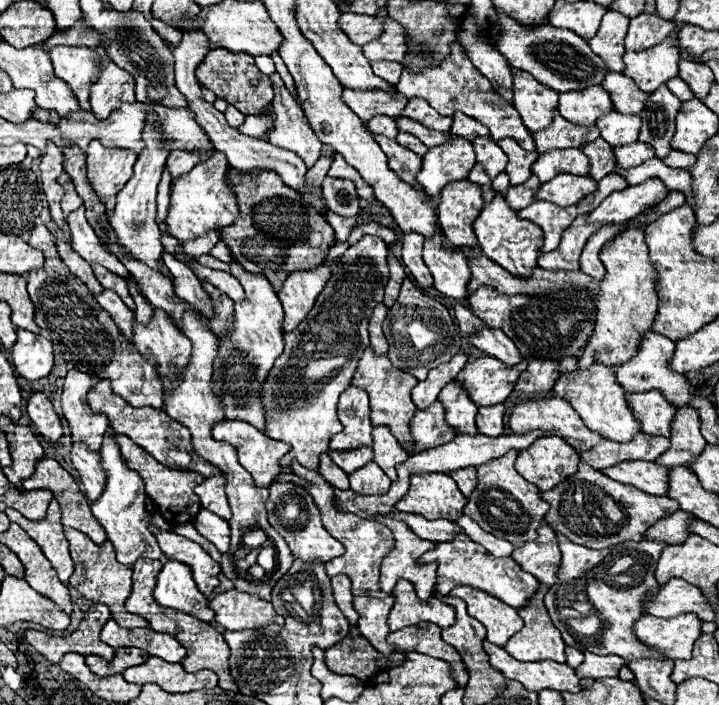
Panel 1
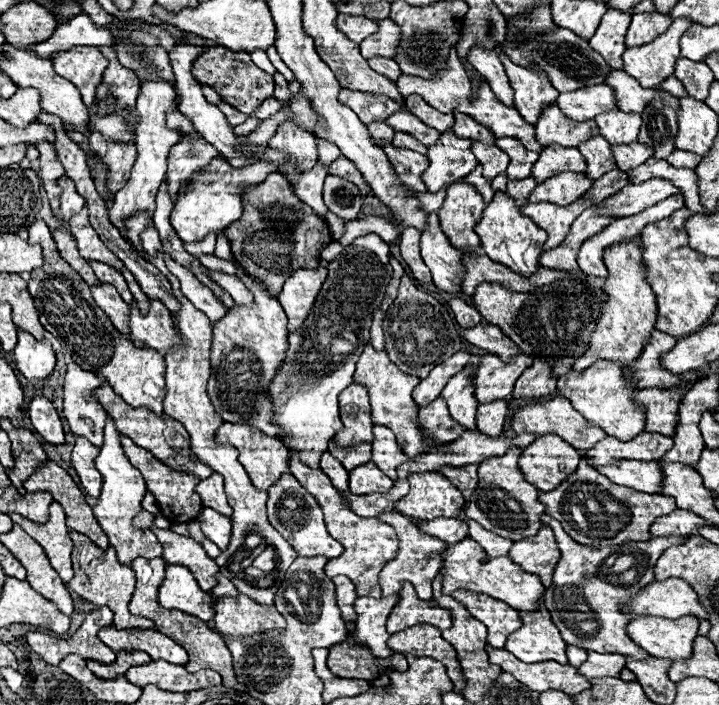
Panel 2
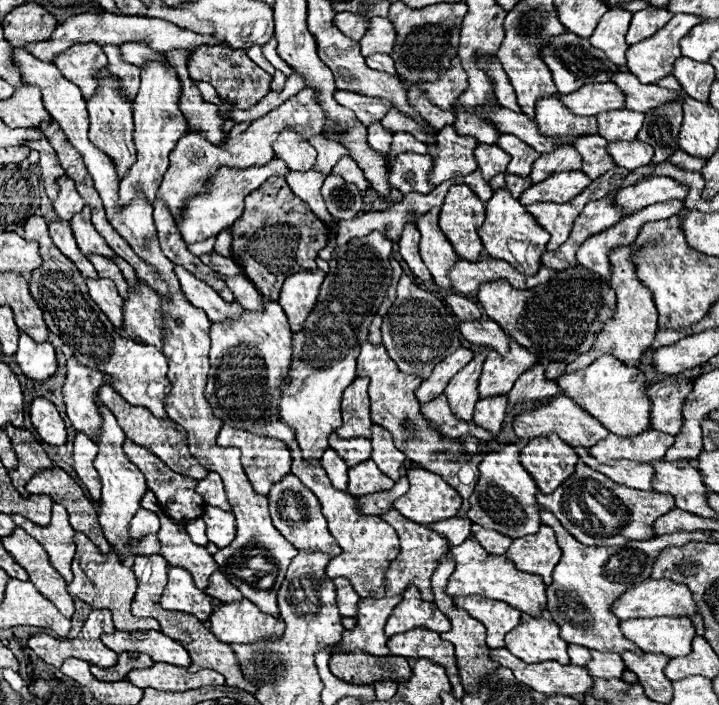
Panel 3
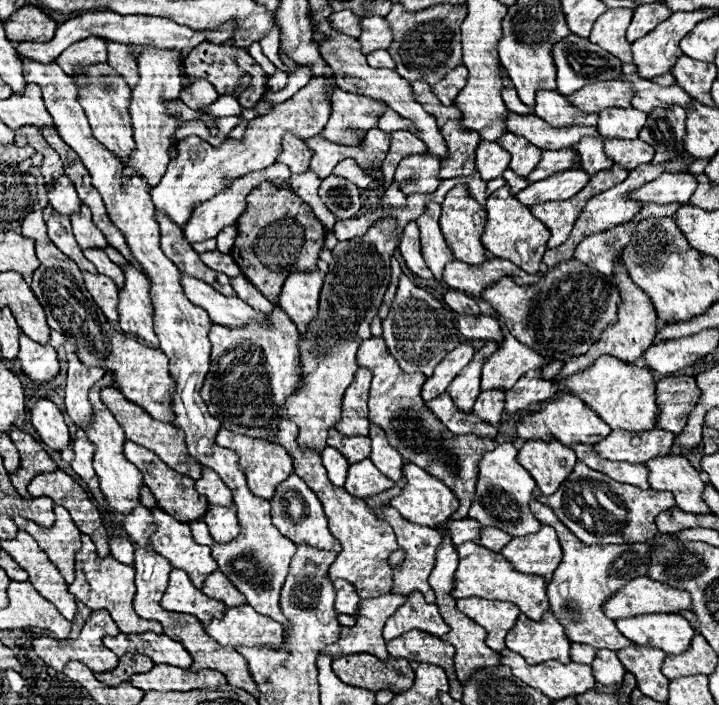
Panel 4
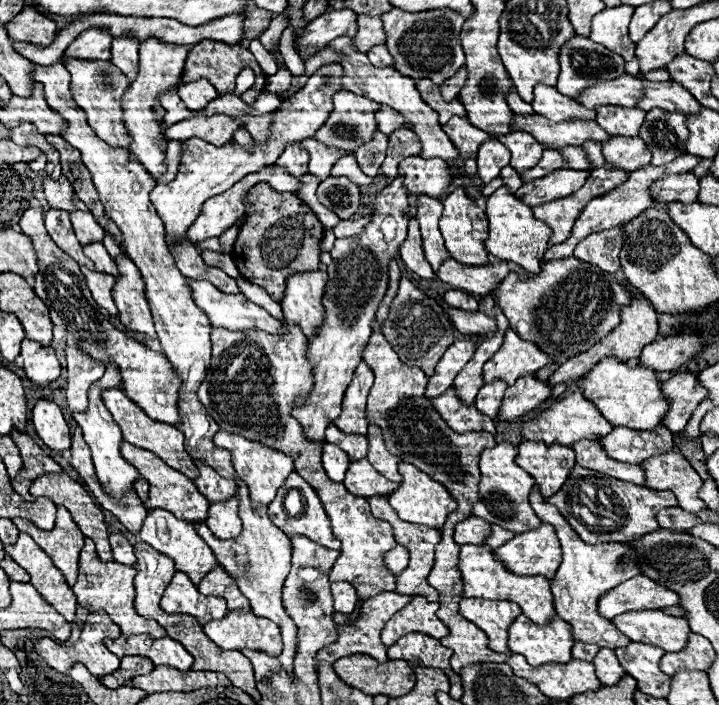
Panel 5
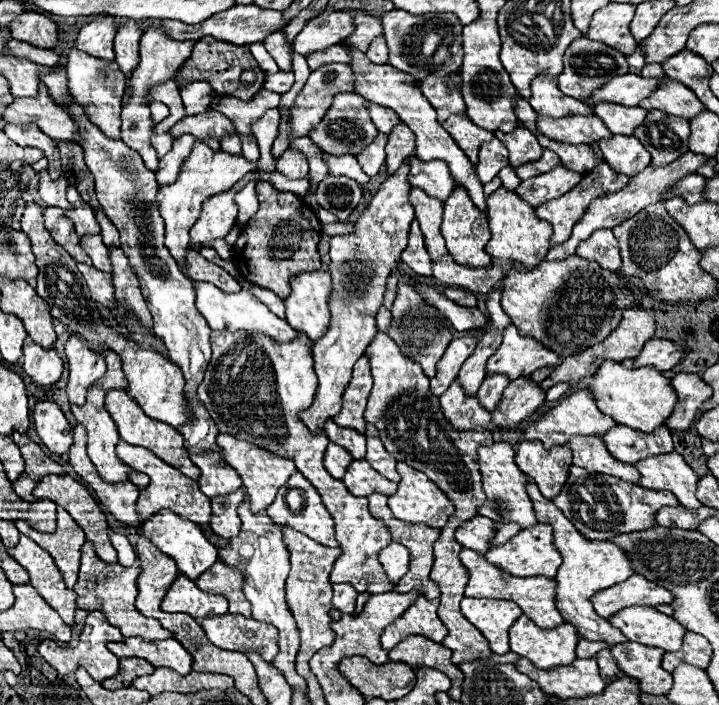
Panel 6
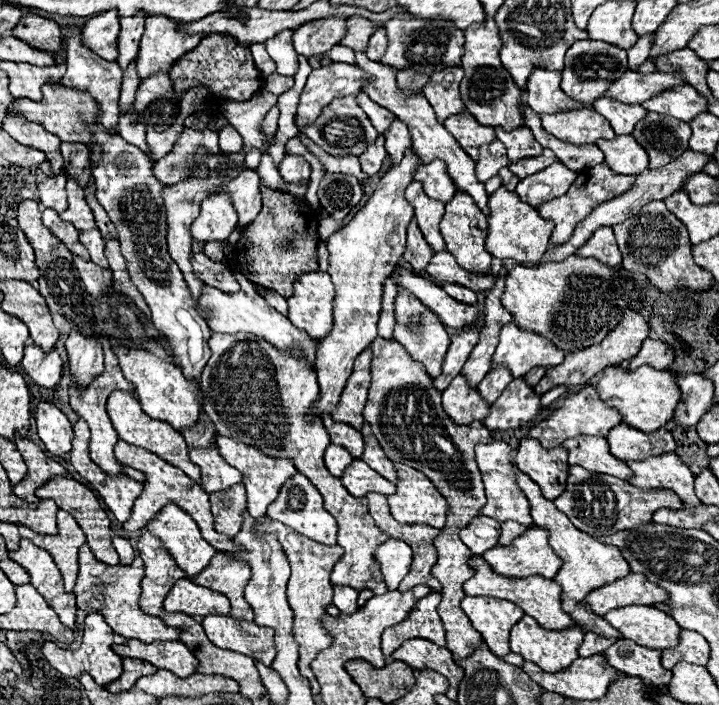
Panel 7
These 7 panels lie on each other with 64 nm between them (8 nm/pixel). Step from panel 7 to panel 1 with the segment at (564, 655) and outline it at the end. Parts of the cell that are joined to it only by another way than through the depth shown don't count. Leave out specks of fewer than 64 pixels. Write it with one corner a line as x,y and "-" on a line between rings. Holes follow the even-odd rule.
540,584
538,592
532,596
530,604
520,608
518,614
524,620
524,628
506,642
504,650
520,662
538,662
538,660
556,660
560,664
566,662
560,630
552,624
546,608
544,594
548,588

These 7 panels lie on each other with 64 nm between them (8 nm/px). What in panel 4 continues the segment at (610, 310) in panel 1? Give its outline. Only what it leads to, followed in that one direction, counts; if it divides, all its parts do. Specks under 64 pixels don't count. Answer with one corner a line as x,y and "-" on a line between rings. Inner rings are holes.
616,262
616,272
614,272
614,280
616,280
616,286
620,288
622,292
622,304
618,306
618,322
608,326
608,330
600,336
600,340
582,356
570,360
568,364
562,366
562,370
558,372
558,376
554,378
554,382
560,382
560,380
566,380
568,376
576,374
576,372
582,372
586,370
590,364
594,364
602,354
610,354
618,360
624,360
624,362
636,362
638,358
642,358
644,350
654,344
654,336
658,332
658,316
656,316
656,310
650,302
650,298
638,288
634,286
634,282
630,280
628,272
626,272
626,266
622,262

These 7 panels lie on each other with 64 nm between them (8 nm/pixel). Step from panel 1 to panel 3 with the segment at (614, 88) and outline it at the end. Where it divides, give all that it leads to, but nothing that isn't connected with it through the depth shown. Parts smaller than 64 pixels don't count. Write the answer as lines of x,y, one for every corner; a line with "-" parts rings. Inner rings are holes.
618,72
612,82
616,82
622,92
626,94
626,108
634,112
648,112
652,108
658,108
662,104
684,100
682,92
674,92
668,88
660,88
656,84
642,84
634,74
630,72

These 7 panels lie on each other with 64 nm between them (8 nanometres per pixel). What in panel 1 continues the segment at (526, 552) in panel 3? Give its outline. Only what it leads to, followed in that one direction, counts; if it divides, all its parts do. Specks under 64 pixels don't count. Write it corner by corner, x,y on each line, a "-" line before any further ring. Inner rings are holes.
542,524
538,528
538,538
514,548
512,558
522,566
522,570
534,574
542,584
552,586
558,582
556,572
560,566
560,548
556,532

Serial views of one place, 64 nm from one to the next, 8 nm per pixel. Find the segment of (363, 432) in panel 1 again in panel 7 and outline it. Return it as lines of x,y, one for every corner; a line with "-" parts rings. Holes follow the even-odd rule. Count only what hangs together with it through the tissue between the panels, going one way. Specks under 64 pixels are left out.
366,348
360,358
354,362
354,372
348,378
340,402
332,414
332,418
336,422
348,424
356,430
362,428
364,418
362,418
362,410
366,404
366,396
368,396
368,386
370,386
370,362
372,362
372,350

